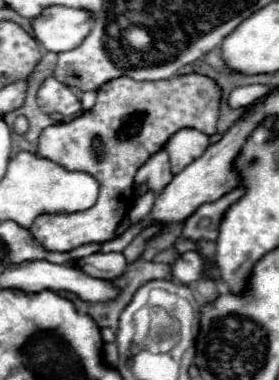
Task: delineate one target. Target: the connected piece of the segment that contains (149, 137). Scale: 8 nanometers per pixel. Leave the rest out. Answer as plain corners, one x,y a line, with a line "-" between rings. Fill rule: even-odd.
185,74
157,82
115,78
105,86
107,90
99,90
97,102
91,110
71,122
49,126
39,136
37,156
53,160
65,170
91,174
99,182
99,198
89,210
73,214
41,214
35,218
31,232
47,250
69,252
83,244
103,244
113,240
117,236
117,226
135,202
135,172
181,128
197,128
209,136
215,134
221,88
209,76
-
99,136
103,140
101,156
93,148
93,142

